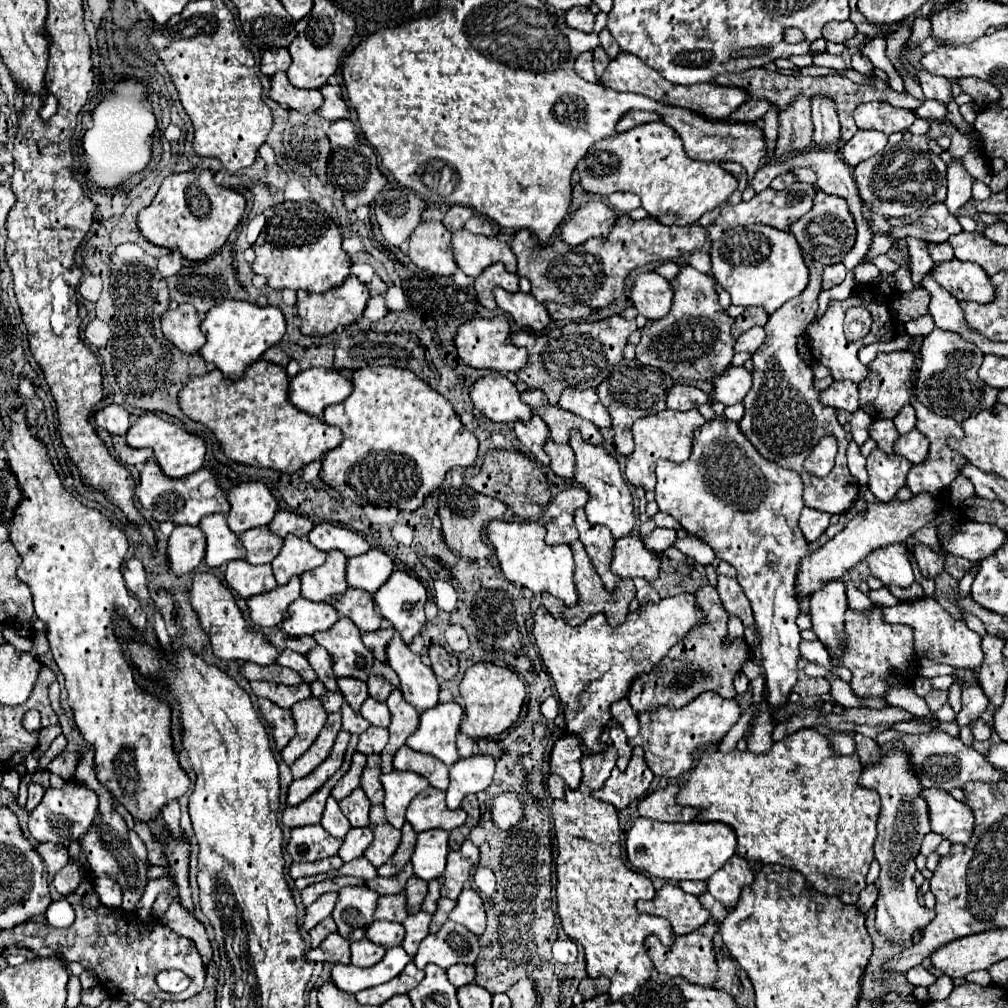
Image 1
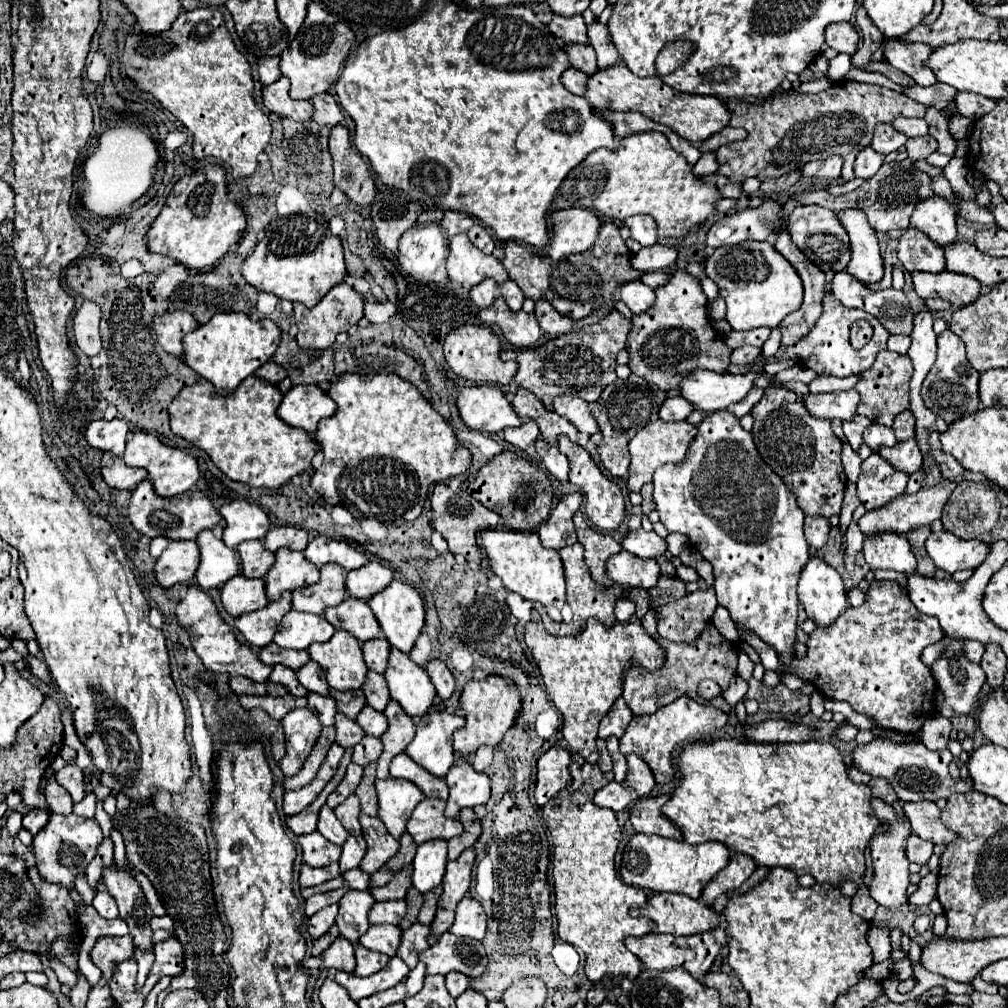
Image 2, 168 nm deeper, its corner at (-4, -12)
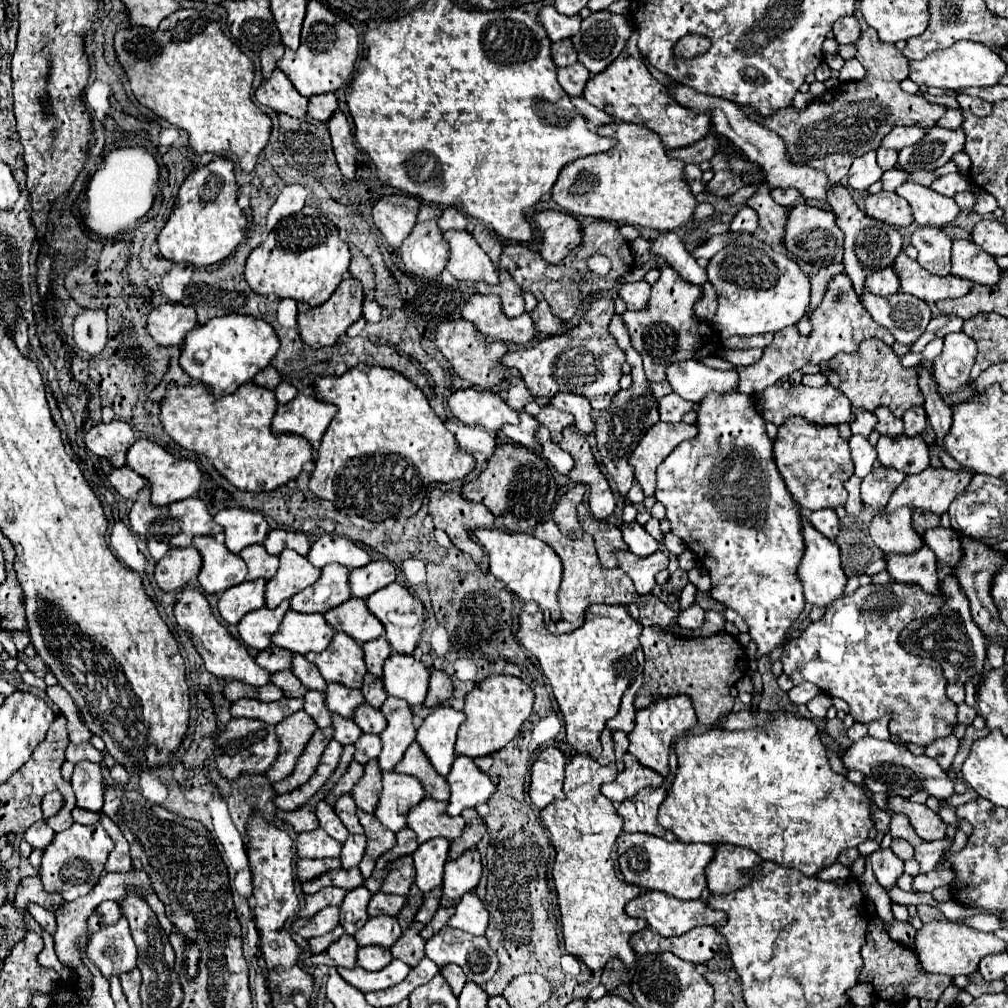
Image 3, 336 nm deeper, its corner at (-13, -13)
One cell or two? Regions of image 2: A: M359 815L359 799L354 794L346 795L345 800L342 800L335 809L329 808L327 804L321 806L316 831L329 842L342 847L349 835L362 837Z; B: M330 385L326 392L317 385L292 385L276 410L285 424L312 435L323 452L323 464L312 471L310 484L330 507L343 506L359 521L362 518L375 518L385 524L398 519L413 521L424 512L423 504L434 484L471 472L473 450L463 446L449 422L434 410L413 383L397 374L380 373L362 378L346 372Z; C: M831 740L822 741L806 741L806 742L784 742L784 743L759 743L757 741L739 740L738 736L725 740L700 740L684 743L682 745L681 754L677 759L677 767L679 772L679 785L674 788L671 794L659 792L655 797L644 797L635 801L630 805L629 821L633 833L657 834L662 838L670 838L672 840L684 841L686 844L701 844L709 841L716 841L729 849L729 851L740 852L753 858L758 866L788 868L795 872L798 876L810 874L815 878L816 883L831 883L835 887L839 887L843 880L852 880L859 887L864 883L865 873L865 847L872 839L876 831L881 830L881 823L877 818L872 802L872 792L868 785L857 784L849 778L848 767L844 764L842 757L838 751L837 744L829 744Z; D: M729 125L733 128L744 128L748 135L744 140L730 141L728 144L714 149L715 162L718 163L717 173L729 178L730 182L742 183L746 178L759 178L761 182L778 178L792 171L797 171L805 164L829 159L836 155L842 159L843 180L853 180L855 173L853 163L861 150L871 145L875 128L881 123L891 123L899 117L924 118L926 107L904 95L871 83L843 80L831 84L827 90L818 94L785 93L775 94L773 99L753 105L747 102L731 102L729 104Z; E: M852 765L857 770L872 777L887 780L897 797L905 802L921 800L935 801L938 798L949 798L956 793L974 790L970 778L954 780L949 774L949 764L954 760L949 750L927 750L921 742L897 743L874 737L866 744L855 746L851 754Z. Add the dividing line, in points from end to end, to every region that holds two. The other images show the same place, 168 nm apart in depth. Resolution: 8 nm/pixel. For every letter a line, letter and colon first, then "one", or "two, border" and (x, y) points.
A: two, border (334, 809), (334, 815), (350, 834)
B: two, border (325, 393), (334, 401), (335, 411), (331, 415), (324, 417), (317, 424), (313, 436)
C: two, border (669, 794), (666, 801), (660, 807), (660, 812), (680, 831), (682, 840)
D: one
E: one

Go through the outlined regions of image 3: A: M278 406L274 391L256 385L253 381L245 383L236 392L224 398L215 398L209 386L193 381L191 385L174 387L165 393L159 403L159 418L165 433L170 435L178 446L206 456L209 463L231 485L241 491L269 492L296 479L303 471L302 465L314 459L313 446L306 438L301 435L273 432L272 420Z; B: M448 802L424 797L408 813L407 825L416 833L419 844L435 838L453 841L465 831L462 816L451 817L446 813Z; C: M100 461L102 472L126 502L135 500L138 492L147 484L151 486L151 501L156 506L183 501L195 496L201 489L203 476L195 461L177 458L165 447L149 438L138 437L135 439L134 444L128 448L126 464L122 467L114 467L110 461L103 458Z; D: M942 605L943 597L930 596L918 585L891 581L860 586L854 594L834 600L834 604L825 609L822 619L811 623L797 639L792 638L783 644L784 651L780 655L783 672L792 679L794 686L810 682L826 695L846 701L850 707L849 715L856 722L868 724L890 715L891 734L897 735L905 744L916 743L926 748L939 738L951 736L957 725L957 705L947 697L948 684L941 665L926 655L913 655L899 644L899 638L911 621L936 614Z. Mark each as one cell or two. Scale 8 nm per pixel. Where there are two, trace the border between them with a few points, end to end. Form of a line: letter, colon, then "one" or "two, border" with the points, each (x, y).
A: one
B: one
C: two, border (124, 464), (127, 464), (149, 483)
D: one

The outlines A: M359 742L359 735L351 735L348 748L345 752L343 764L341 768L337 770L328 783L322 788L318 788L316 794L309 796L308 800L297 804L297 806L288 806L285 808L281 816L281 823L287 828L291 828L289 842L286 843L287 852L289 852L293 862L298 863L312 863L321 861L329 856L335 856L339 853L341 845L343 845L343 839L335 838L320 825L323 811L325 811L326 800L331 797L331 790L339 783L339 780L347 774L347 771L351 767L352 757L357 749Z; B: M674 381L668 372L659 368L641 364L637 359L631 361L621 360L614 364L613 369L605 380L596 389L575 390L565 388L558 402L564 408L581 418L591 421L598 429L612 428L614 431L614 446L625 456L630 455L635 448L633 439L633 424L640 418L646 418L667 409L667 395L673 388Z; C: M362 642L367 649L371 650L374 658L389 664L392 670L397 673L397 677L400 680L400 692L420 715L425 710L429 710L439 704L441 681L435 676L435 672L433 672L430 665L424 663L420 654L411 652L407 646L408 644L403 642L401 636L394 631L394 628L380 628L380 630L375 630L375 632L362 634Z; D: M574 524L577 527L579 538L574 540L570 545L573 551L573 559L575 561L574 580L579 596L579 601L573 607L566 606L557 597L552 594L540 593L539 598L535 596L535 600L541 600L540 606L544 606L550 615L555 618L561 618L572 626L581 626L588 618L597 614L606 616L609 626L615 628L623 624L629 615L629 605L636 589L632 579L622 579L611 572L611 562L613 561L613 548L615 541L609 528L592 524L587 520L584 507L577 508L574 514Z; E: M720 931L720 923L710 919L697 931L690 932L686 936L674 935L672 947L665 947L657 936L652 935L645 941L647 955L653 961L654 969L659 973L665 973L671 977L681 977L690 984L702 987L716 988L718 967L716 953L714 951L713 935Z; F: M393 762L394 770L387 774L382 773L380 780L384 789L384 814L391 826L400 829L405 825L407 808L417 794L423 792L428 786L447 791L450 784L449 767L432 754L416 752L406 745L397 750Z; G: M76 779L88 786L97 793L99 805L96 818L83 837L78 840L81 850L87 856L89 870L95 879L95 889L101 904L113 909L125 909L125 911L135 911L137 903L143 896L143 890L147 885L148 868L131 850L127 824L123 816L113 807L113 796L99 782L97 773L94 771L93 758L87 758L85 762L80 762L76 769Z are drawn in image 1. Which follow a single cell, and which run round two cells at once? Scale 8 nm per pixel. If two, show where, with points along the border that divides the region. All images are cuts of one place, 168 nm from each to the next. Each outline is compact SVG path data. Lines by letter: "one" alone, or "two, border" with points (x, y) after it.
A: two, border (319, 824), (307, 824), (291, 828)
B: two, border (596, 389), (598, 398), (610, 415), (611, 427)
C: two, border (395, 632), (386, 644), (386, 662)
D: two, border (578, 538), (594, 570), (608, 591), (613, 591), (621, 578)
E: one
F: two, border (394, 769), (410, 770), (419, 773), (430, 785)
G: two, border (95, 878), (97, 876), (110, 877), (122, 889), (120, 908)

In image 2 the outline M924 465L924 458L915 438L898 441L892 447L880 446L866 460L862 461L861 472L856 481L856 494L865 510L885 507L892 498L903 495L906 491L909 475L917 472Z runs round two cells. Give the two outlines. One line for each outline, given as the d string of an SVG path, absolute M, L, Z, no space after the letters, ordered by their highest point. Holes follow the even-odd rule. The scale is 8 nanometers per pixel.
M915 438L898 441L892 447L880 446L876 454L900 472L911 475L924 465L924 458Z
M875 452L862 461L856 481L856 494L865 510L885 507L892 498L906 491L909 475L893 468Z

